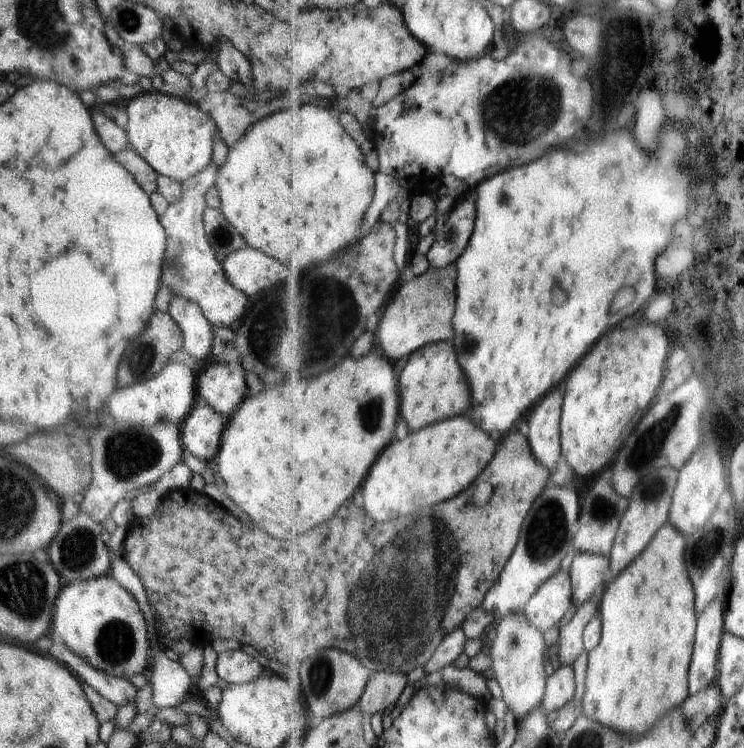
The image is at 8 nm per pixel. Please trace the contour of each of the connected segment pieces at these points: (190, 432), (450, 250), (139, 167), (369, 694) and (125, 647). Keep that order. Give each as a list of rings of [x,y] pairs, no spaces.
[[[197,394],[190,414],[180,423],[184,449],[201,461],[212,463],[219,451],[226,421]]]
[[[458,200],[427,254],[431,264],[446,268],[452,262],[458,262],[470,244],[476,223],[477,202]]]
[[[128,148],[113,155],[114,160],[130,172],[130,176],[134,177],[136,184],[138,184],[146,194],[157,192],[156,178],[158,178],[159,174],[140,156],[140,154],[134,149]]]
[[[376,671],[371,673],[369,685],[359,705],[372,718],[378,712],[385,713],[392,704],[400,704],[408,695],[408,674]]]
[[[111,574],[61,588],[54,602],[52,630],[62,642],[110,676],[130,680],[151,664],[148,626],[136,598]]]

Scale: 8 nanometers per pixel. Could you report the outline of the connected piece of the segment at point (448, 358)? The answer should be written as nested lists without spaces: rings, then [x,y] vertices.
[[[435,342],[423,346],[405,360],[402,369],[402,418],[406,418],[412,430],[436,424],[449,418],[462,416],[472,408],[472,384],[464,372],[454,342]]]

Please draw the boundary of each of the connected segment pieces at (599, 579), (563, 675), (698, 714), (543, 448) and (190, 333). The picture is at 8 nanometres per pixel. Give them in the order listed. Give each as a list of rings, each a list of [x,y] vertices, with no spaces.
[[[575,553],[570,572],[578,609],[586,606],[592,598],[596,598],[599,589],[606,584],[604,573],[610,568],[610,560],[611,558],[606,558],[606,556]]]
[[[557,664],[556,671],[549,676],[545,704],[543,708],[550,713],[562,710],[576,698],[576,672],[574,666]]]
[[[720,683],[710,686],[700,692],[700,694],[690,695],[685,702],[686,718],[690,723],[690,728],[696,732],[700,730],[703,724],[706,724],[712,716],[720,716],[725,708],[725,696]]]
[[[554,390],[546,402],[542,402],[534,414],[532,420],[528,420],[529,441],[531,442],[538,460],[549,467],[551,471],[556,470],[558,460],[562,458],[562,404],[564,394],[560,390]]]
[[[173,296],[169,302],[169,308],[167,312],[174,322],[180,327],[183,334],[182,337],[182,349],[185,354],[188,354],[192,360],[196,360],[196,366],[200,362],[204,362],[212,350],[212,327],[211,324],[204,318],[202,310],[197,305],[182,296]]]

